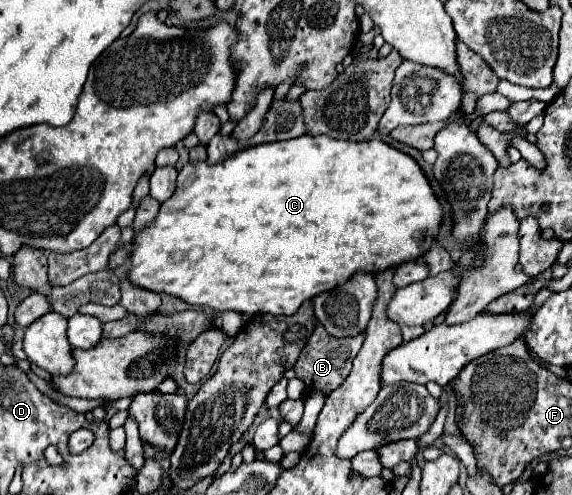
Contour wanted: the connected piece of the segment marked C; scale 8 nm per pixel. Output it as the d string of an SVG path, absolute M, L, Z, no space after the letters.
M300 136L276 144L258 144L256 148L246 148L244 152L236 152L236 156L228 156L224 164L208 164L206 160L190 160L184 164L184 168L178 172L176 192L172 198L162 202L158 216L140 230L132 244L132 268L128 270L128 280L138 286L146 288L158 294L170 294L176 298L182 298L186 304L192 306L204 306L216 312L234 310L240 314L276 314L276 316L290 316L294 314L304 300L314 298L316 294L322 294L326 290L332 290L336 284L344 284L356 270L362 272L378 272L382 268L398 266L402 262L418 260L430 244L438 236L442 220L442 208L436 200L432 186L428 178L422 174L420 166L404 152L388 146L382 140L366 140L366 142L344 142L344 140L332 140L328 136Z

